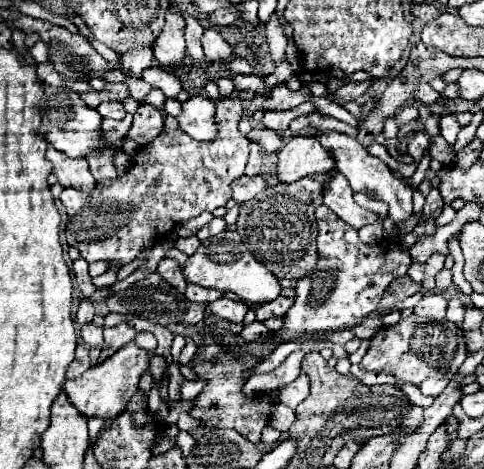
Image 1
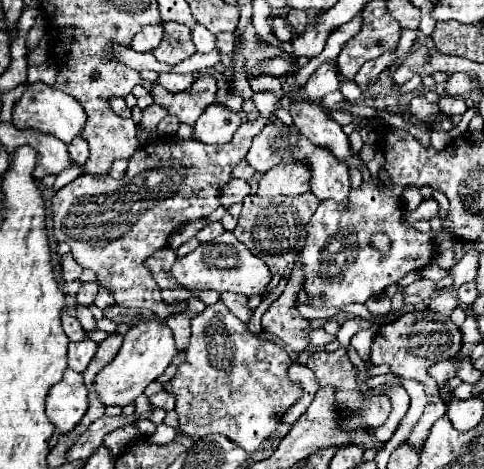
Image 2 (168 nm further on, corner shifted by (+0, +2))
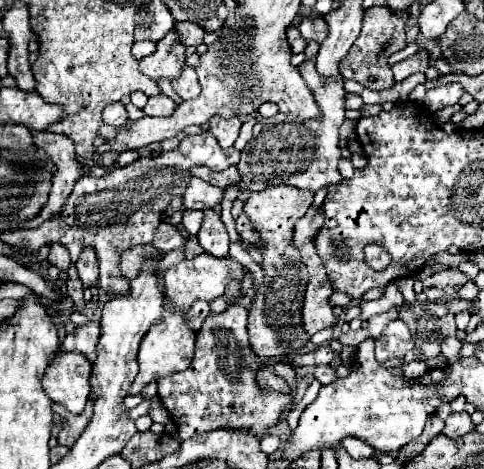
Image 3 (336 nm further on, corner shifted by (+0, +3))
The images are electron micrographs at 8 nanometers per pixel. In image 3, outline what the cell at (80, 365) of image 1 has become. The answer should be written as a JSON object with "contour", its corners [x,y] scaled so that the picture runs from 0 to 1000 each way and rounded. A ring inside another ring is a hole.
{"contour":[[[188,687],[184,695],[159,695],[155,708],[134,716],[126,738],[134,751],[167,751],[184,772],[196,772],[205,738],[205,691]]]}

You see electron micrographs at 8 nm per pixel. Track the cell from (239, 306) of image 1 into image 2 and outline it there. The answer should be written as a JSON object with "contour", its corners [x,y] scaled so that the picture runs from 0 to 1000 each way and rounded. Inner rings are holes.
{"contour":[[[448,642],[395,680],[395,727],[382,744],[382,765],[366,783],[362,804],[341,821],[341,834],[362,842],[370,915],[382,928],[395,936],[419,936],[436,923],[457,923],[510,966],[523,966],[572,919],[585,881],[626,842],[626,829],[597,808],[597,783],[601,761],[589,744],[560,727],[531,723],[531,714],[523,714],[502,684],[494,684],[457,642]]]}

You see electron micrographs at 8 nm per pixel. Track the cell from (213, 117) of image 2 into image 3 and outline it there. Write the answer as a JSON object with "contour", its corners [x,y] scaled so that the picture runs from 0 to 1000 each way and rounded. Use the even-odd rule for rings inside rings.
{"contour":[[[436,252],[432,256],[432,281],[448,294],[452,311],[461,316],[477,316],[494,290],[494,273],[498,273],[498,256],[494,252]]]}

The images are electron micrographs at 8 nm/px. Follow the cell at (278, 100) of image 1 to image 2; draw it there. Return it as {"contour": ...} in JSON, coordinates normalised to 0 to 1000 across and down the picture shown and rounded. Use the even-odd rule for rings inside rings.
{"contour":[[[671,130],[651,147],[651,156],[630,177],[630,186],[622,186],[622,203],[659,220],[676,198],[696,194],[696,190],[700,190],[696,139],[692,130]]]}

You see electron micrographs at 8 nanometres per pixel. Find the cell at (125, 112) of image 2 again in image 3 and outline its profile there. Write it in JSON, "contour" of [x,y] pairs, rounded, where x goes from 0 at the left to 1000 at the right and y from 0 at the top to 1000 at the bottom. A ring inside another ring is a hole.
{"contour":[[[229,217],[213,235],[213,260],[229,269],[254,269],[262,260],[262,235],[250,217]]]}

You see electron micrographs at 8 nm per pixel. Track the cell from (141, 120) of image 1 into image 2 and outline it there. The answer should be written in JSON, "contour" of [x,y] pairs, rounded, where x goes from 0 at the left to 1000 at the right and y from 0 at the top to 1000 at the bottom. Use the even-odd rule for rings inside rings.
{"contour":[[[316,220],[316,224],[308,224],[304,232],[295,232],[291,271],[295,271],[295,275],[320,275],[320,271],[324,271],[324,262],[329,262],[337,249],[345,249],[345,245],[349,245],[349,241],[345,241],[345,232],[341,232],[341,228],[333,228],[333,224]]]}

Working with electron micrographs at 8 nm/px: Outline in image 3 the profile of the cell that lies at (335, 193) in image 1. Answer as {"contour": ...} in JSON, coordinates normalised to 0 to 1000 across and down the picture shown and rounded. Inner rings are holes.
{"contour":[[[630,128],[618,141],[618,154],[634,183],[647,192],[651,213],[659,217],[667,247],[655,256],[638,256],[638,269],[601,269],[601,256],[568,243],[560,252],[539,252],[523,273],[523,294],[498,324],[498,341],[490,350],[498,380],[510,401],[523,409],[539,405],[543,392],[601,392],[622,405],[655,409],[659,401],[696,397],[709,380],[700,371],[700,269],[713,256],[713,192],[709,166],[676,166],[667,171],[651,149],[651,128]]]}

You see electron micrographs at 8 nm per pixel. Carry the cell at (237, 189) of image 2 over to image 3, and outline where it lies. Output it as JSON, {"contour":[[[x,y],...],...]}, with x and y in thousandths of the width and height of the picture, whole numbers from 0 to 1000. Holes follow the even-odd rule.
{"contour":[[[395,380],[382,405],[378,439],[390,448],[424,448],[424,443],[444,443],[448,435],[461,431],[465,401],[448,401],[415,380]]]}

